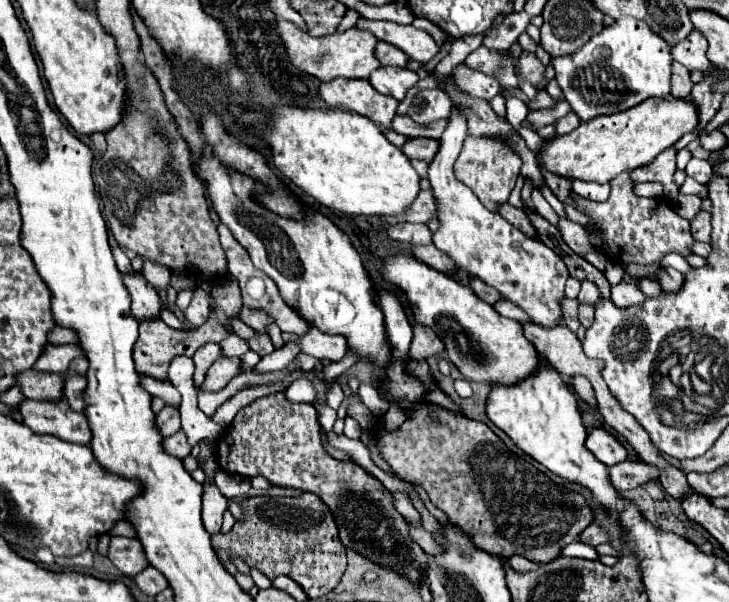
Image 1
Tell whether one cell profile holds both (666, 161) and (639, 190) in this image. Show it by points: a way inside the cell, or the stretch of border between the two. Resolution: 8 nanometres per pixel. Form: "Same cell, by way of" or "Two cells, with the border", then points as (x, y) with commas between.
Two cells, with the border (635, 184), (646, 182), (661, 183), (662, 187), (664, 187), (663, 199)

